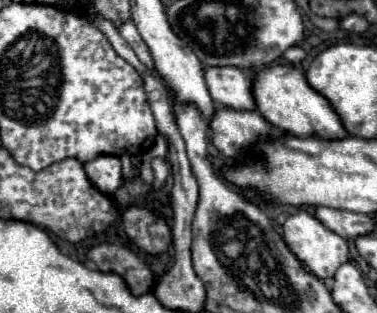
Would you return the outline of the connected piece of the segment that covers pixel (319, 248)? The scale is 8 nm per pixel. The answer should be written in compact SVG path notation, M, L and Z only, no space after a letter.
M299 210L295 212L293 216L289 216L283 224L283 230L285 230L285 242L287 246L291 248L291 252L301 260L305 262L313 274L317 278L333 278L335 270L345 264L349 260L349 244L345 238L337 236L335 232L331 232L329 228L325 228L313 214L309 214L307 210Z

